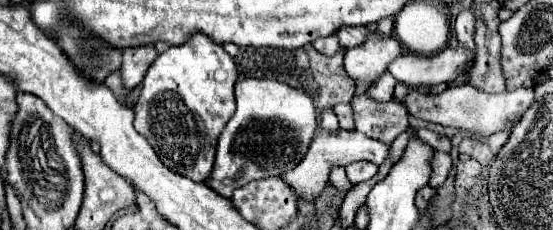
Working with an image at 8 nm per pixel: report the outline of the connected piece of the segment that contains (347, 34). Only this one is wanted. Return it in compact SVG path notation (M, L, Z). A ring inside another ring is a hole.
M356 26L356 28L340 28L336 32L336 36L340 38L340 44L344 48L352 48L352 46L360 46L364 42L364 38L368 36L368 30L372 28L366 28L366 26Z

